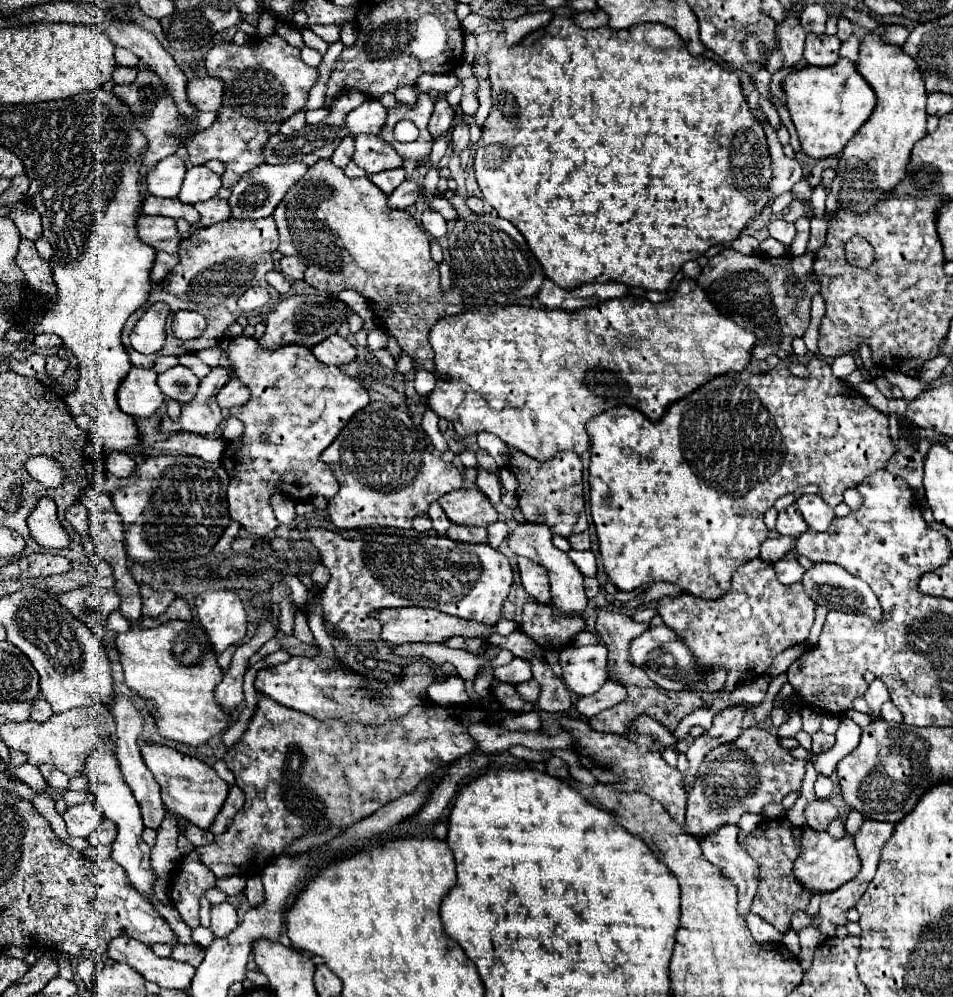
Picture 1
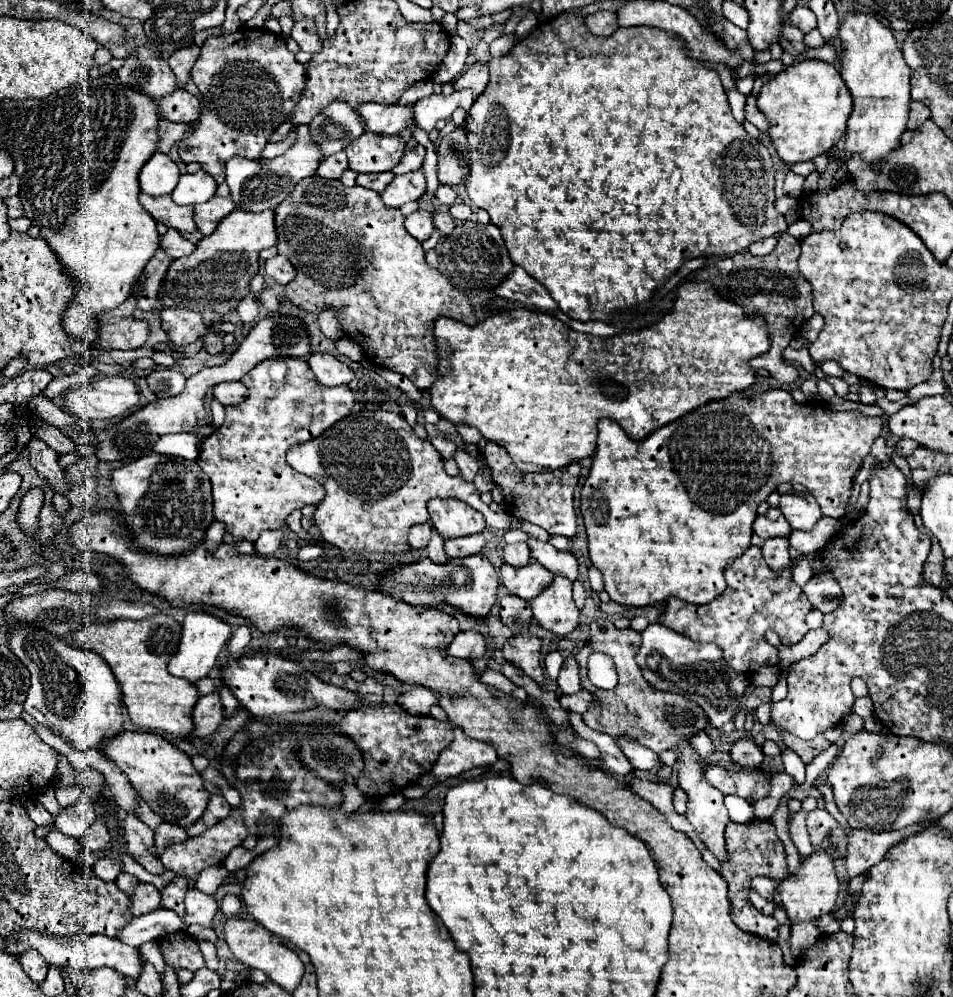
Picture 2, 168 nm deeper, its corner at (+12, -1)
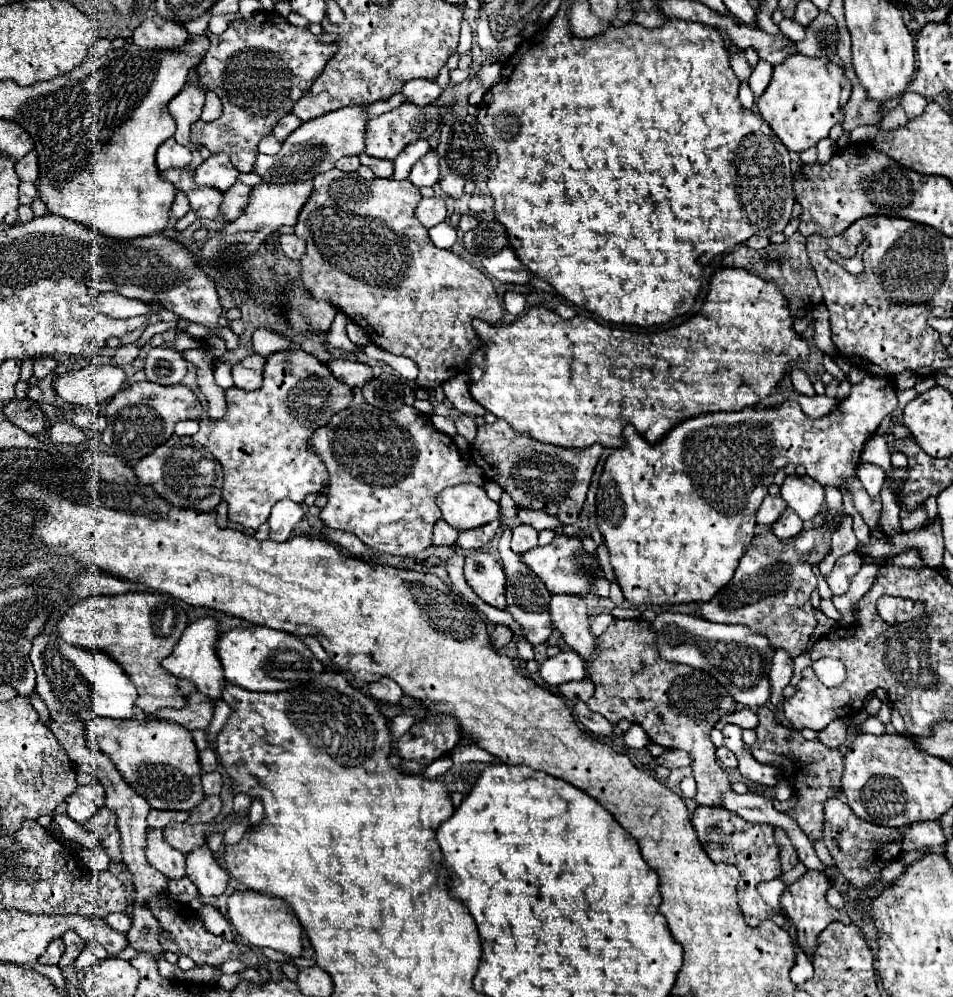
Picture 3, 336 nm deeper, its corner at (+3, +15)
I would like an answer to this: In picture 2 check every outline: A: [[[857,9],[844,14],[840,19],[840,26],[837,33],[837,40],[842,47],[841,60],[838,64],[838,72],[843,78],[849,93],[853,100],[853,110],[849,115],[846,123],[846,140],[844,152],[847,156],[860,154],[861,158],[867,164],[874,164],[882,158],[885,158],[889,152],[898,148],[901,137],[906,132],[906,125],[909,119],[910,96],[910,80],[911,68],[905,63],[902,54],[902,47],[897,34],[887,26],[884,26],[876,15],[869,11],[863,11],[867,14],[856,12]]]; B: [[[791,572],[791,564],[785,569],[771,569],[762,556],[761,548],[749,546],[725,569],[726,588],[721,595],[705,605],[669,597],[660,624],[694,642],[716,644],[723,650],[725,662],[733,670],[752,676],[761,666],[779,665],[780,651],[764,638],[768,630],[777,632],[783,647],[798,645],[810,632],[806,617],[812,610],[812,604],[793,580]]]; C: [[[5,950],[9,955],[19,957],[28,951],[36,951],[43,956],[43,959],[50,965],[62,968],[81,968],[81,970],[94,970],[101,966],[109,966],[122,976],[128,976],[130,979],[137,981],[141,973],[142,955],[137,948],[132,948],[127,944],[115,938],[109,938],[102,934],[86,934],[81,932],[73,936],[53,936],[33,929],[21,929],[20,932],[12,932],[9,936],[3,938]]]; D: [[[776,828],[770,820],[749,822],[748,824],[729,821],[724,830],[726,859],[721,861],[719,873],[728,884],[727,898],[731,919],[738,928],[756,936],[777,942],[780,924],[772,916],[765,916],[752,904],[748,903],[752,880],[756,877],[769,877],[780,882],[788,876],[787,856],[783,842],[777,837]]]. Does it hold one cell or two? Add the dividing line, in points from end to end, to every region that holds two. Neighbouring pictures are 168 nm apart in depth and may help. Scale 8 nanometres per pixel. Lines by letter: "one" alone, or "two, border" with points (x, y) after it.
A: one
B: one
C: one
D: one

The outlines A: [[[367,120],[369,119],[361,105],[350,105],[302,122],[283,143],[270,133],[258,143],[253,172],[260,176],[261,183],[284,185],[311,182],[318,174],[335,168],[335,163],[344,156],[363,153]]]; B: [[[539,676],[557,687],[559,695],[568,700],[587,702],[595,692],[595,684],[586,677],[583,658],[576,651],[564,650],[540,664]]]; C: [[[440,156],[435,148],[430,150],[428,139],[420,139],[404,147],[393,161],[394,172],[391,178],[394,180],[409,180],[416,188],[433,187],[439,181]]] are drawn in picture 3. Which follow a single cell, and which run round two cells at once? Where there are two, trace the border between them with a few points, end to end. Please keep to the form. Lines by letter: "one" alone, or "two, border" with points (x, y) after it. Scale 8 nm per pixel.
A: two, border (283, 143), (276, 153), (258, 152)
B: two, border (585, 677), (568, 680), (556, 686)
C: two, border (429, 151), (424, 153), (411, 166), (407, 175), (408, 178)

